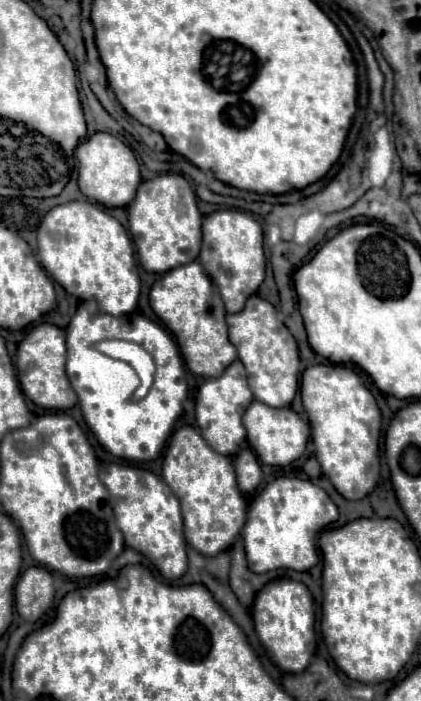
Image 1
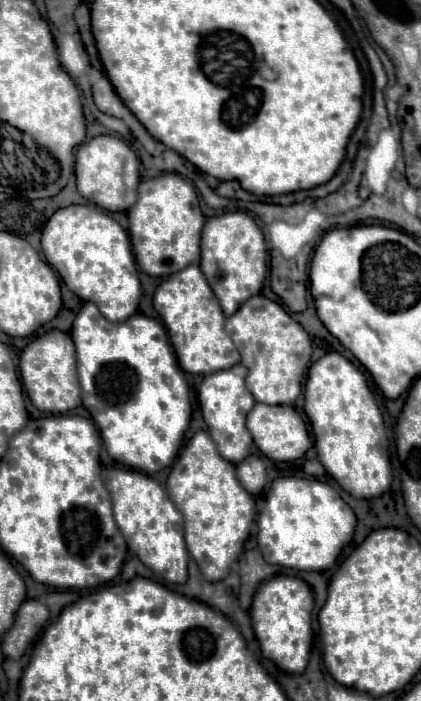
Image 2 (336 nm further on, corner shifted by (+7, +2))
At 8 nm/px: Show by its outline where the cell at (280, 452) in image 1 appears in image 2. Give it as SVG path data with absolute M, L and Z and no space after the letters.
M255 404L247 416L247 428L255 440L255 446L273 462L291 462L301 458L311 448L311 438L303 418L293 406L269 406Z

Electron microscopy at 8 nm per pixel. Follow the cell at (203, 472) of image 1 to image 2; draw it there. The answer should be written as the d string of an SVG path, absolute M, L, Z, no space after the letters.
M197 432L179 454L169 478L167 494L185 518L185 542L205 580L219 582L239 558L255 520L255 500L239 484L235 464L223 460L207 432Z

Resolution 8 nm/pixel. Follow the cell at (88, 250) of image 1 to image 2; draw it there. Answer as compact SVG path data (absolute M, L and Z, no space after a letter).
M67 206L57 210L41 236L45 260L81 300L99 306L107 320L127 320L137 312L141 298L139 270L127 232L97 206Z

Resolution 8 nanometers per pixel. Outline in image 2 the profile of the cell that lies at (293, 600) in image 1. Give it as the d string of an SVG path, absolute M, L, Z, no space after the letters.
M279 574L271 580L265 580L253 596L249 614L261 652L265 658L273 660L285 672L303 674L307 668L313 640L311 610L313 610L313 592L305 580L295 576Z

